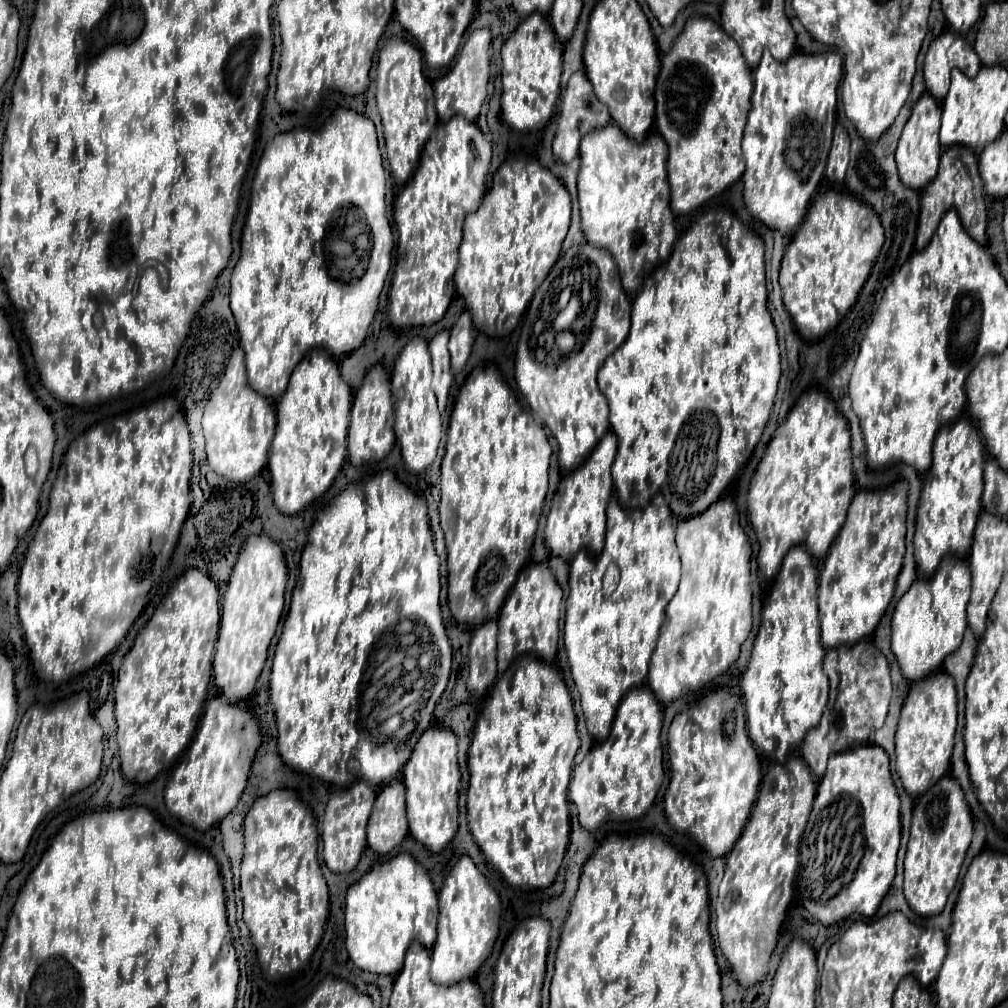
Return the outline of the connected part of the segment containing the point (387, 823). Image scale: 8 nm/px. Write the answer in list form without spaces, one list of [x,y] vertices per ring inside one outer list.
[[[400,780],[390,782],[378,794],[366,834],[368,848],[372,848],[376,854],[388,854],[408,834],[406,786]]]

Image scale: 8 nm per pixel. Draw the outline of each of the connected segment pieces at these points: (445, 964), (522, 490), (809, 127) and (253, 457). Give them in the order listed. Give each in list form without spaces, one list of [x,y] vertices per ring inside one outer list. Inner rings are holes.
[[[460,856],[438,892],[438,910],[438,938],[432,946],[430,976],[438,984],[456,984],[472,978],[480,964],[488,958],[498,934],[502,904],[498,892],[486,882],[472,858]]]
[[[490,364],[470,372],[452,408],[440,478],[440,528],[448,550],[448,604],[458,622],[480,626],[486,618],[498,616],[498,610],[534,544],[538,518],[548,490],[550,454],[552,448],[544,428],[520,408],[498,368]]]
[[[764,48],[760,64],[754,68],[752,110],[742,140],[746,158],[742,175],[744,202],[754,218],[784,234],[792,234],[792,230],[800,226],[824,176],[836,120],[836,88],[840,78],[842,60],[828,52],[794,52],[786,62],[778,62],[770,50]]]
[[[236,348],[226,364],[224,378],[212,392],[202,416],[206,456],[210,468],[230,482],[252,480],[268,462],[274,428],[276,412],[266,398],[254,394],[254,390],[250,390],[250,386],[242,380],[242,350]]]

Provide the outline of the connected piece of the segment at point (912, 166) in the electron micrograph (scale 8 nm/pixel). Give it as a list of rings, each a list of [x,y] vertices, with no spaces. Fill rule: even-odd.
[[[924,92],[918,98],[918,102],[912,106],[912,114],[902,130],[902,136],[900,136],[900,142],[896,148],[898,172],[906,186],[920,190],[922,186],[926,186],[926,182],[930,182],[930,178],[934,178],[934,174],[938,170],[940,154],[942,154],[938,130],[940,130],[940,102],[930,92]]]

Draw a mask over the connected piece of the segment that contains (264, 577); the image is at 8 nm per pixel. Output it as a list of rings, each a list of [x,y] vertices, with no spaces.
[[[266,534],[250,536],[246,544],[242,544],[238,560],[226,584],[226,592],[222,598],[220,634],[214,656],[216,686],[230,702],[248,698],[254,690],[254,684],[268,656],[270,640],[284,610],[286,580],[286,562],[278,542],[268,538]]]

